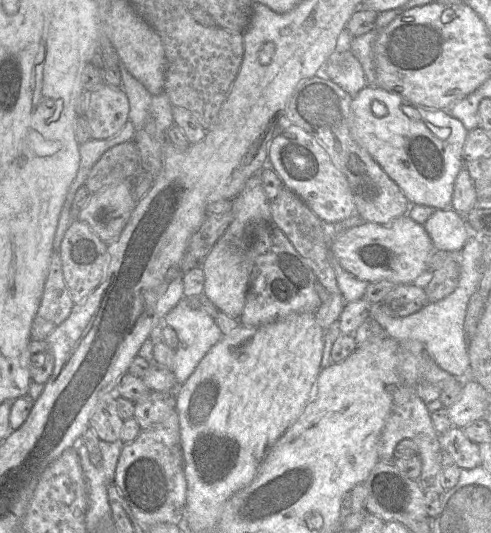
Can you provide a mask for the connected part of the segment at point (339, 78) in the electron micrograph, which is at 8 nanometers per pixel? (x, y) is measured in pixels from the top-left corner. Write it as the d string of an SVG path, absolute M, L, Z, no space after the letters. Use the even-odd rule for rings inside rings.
M335 50L323 64L323 73L352 97L367 86L362 66L350 50Z

